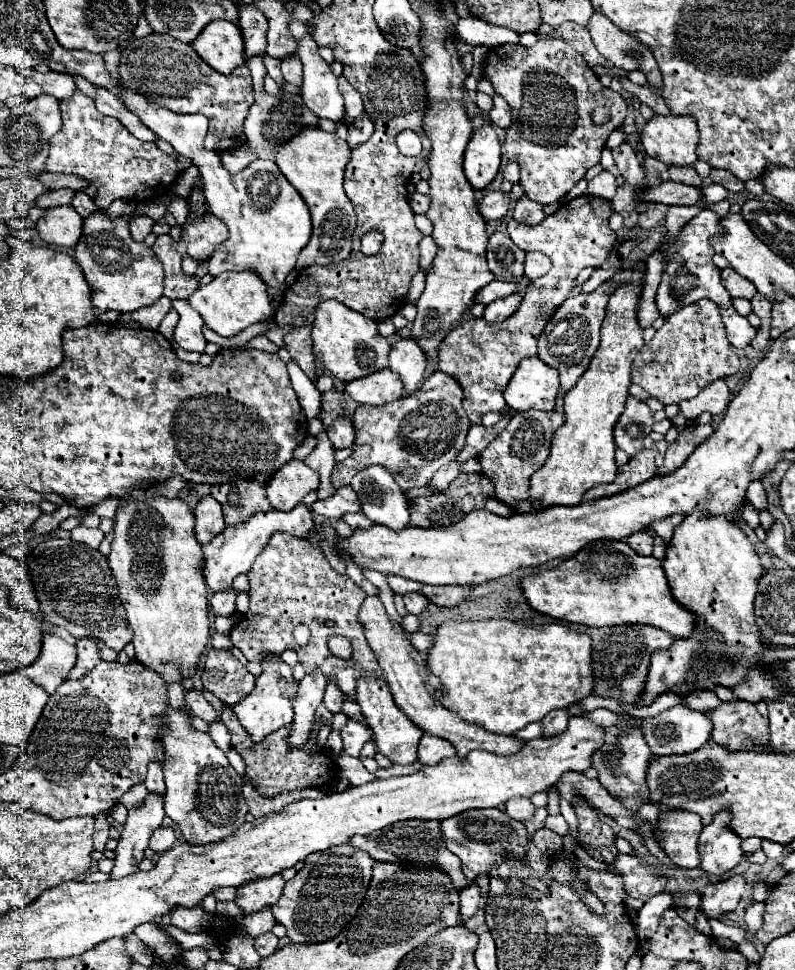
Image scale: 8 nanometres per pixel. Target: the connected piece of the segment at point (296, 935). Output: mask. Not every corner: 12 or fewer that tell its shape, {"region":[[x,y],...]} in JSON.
{"region":[[352,845],[312,853],[276,921],[292,943],[334,939],[358,913],[372,863]]}

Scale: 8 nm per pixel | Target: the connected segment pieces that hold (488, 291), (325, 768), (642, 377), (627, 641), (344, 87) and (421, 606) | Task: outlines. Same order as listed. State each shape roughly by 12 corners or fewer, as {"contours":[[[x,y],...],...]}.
{"contours":[[[494,279],[476,293],[476,303],[488,303],[524,289],[520,283]],[[232,709],[222,721],[260,795],[336,781],[314,743],[286,749],[288,727],[254,745]],[[712,301],[670,315],[632,363],[662,403],[740,369]],[[652,625],[604,627],[594,639],[594,693],[634,703],[654,649]],[[338,77],[338,89],[346,105],[346,125],[364,113],[360,93]],[[406,593],[408,613],[420,615],[428,599],[422,593]]]}

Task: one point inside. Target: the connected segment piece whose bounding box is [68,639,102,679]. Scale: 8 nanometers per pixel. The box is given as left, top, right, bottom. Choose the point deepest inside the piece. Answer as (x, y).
(88, 653)

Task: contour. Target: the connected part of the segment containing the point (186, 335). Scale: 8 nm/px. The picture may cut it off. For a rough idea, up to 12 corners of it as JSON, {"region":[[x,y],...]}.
{"region":[[188,301],[172,303],[180,321],[174,341],[202,353],[202,317]]}

